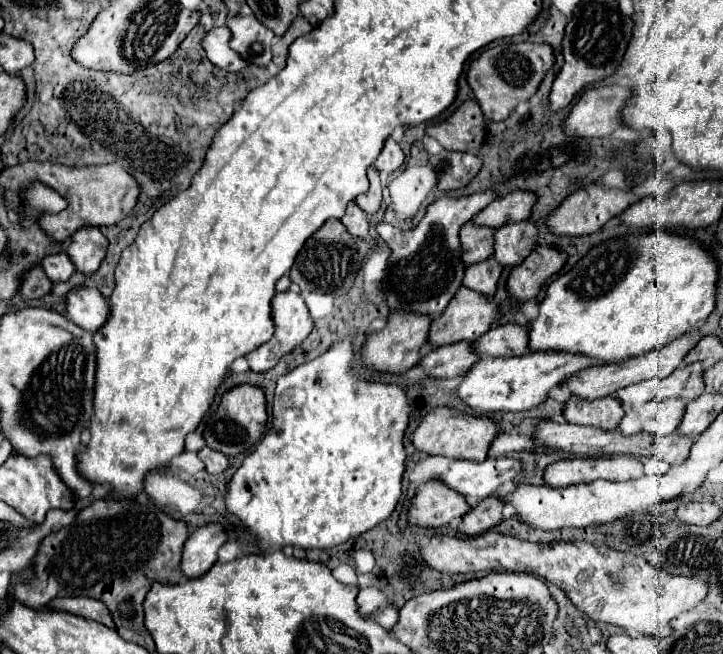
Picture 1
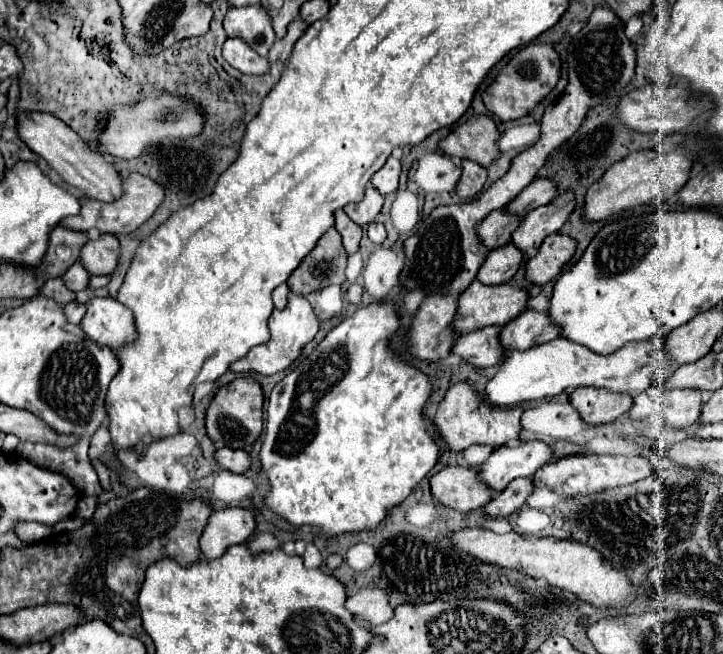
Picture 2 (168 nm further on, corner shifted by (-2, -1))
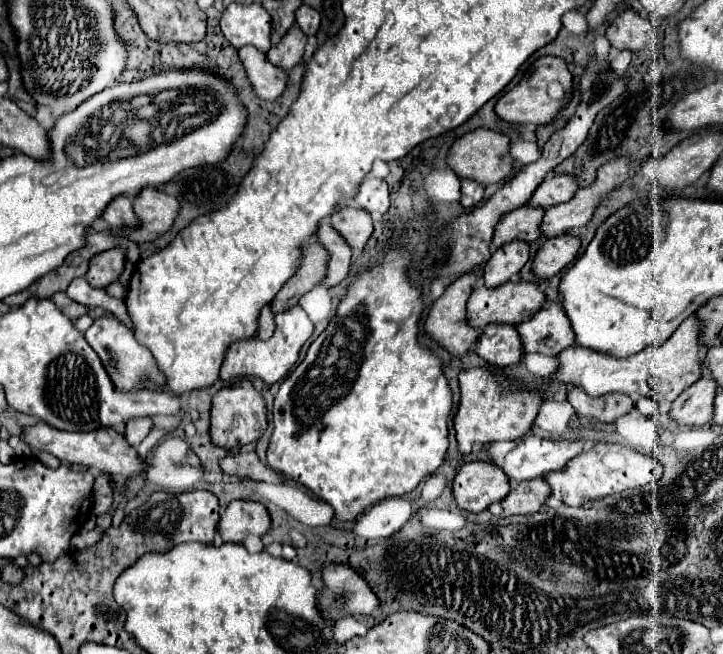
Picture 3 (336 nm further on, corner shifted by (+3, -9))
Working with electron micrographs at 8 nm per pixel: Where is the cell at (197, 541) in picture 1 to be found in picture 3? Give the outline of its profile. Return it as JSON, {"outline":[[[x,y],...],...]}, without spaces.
{"outline":[[[232,501],[218,521],[218,533],[224,543],[242,543],[246,535],[264,535],[268,529],[268,511],[258,501]]]}

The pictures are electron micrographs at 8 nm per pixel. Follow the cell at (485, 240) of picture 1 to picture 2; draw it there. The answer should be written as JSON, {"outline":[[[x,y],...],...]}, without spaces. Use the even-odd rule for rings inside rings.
{"outline":[[[497,209],[497,211],[491,211],[485,217],[485,221],[477,227],[477,235],[491,251],[491,249],[497,249],[497,247],[503,247],[505,243],[509,243],[511,235],[519,227],[519,223],[521,223],[519,215],[513,215],[507,209]],[[509,223],[511,223],[511,233],[509,233]]]}

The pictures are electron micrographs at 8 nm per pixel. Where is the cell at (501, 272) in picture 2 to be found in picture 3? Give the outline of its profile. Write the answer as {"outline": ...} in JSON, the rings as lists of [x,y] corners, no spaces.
{"outline":[[[512,241],[496,249],[490,261],[484,265],[484,285],[498,287],[510,281],[530,259],[530,245],[524,241]]]}

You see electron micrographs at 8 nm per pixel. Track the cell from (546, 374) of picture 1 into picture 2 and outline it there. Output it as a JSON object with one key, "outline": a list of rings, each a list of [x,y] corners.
{"outline":[[[559,337],[527,351],[507,351],[499,371],[487,383],[485,397],[497,407],[517,407],[523,401],[555,397],[565,389],[577,389],[581,385],[637,395],[653,383],[663,383],[669,375],[671,361],[665,351],[665,337],[653,337],[649,343],[627,343],[613,355],[597,355],[585,345]]]}

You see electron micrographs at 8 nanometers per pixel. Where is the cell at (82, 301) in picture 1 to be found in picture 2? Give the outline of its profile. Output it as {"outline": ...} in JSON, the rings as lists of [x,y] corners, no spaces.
{"outline":[[[97,297],[87,303],[87,315],[81,321],[81,329],[87,333],[87,337],[107,345],[113,351],[137,339],[131,309],[109,297]]]}

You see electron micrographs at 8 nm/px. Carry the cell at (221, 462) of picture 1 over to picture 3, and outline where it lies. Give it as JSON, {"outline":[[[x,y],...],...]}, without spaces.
{"outline":[[[238,451],[232,455],[226,455],[220,459],[220,467],[226,475],[236,475],[240,479],[252,479],[252,481],[262,481],[262,483],[280,483],[278,473],[274,473],[268,465],[264,465],[256,453],[248,451]]]}

